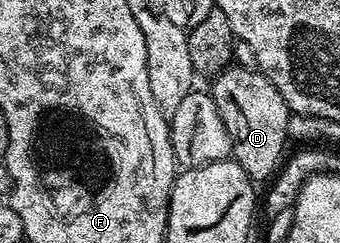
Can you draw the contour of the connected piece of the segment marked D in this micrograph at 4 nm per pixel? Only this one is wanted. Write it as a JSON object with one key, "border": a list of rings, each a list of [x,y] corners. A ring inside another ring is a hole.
{"border":[[[228,66],[210,81],[209,91],[217,102],[221,118],[229,130],[231,156],[252,182],[270,181],[278,173],[284,159],[283,147],[289,144],[287,123],[291,117],[285,98],[269,82],[269,78],[254,67]]]}

